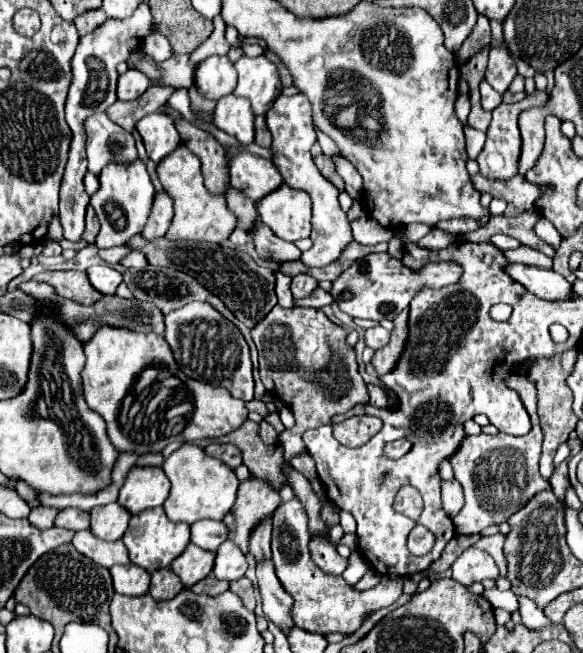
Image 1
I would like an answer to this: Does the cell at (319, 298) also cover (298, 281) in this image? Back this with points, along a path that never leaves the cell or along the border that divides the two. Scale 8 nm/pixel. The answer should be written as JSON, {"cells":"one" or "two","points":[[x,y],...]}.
{"cells":"two","points":[[295,300],[307,298],[318,287]]}

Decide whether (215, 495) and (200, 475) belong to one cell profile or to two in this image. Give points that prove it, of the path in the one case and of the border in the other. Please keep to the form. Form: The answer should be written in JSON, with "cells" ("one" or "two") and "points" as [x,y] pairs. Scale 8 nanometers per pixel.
{"cells":"one","points":[[202,489]]}

